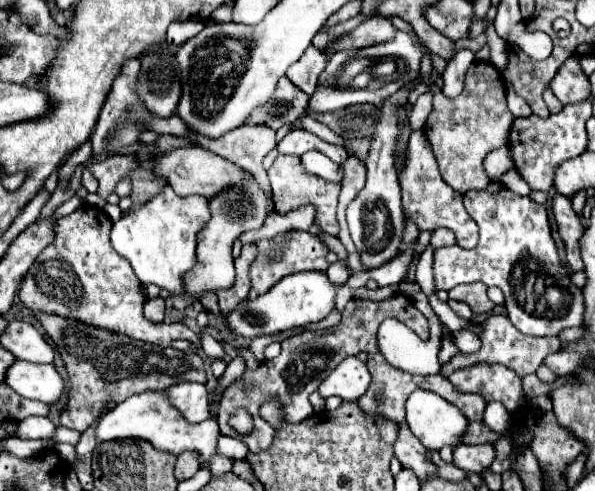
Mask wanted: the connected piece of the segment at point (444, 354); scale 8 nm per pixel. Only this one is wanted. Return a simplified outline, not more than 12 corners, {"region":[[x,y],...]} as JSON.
{"region":[[445,325],[445,335],[439,352],[441,365],[449,362],[459,352],[459,349],[447,336],[450,330]]}

